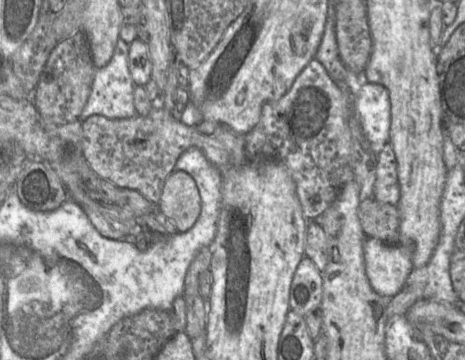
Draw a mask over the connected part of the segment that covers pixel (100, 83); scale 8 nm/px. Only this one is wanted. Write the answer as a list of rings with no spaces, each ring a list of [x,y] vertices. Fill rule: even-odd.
[[[119,38],[110,61],[102,68],[95,70],[91,92],[79,116],[83,122],[91,115],[103,115],[109,119],[128,119],[136,115],[133,100],[134,81],[128,67],[129,44]]]

